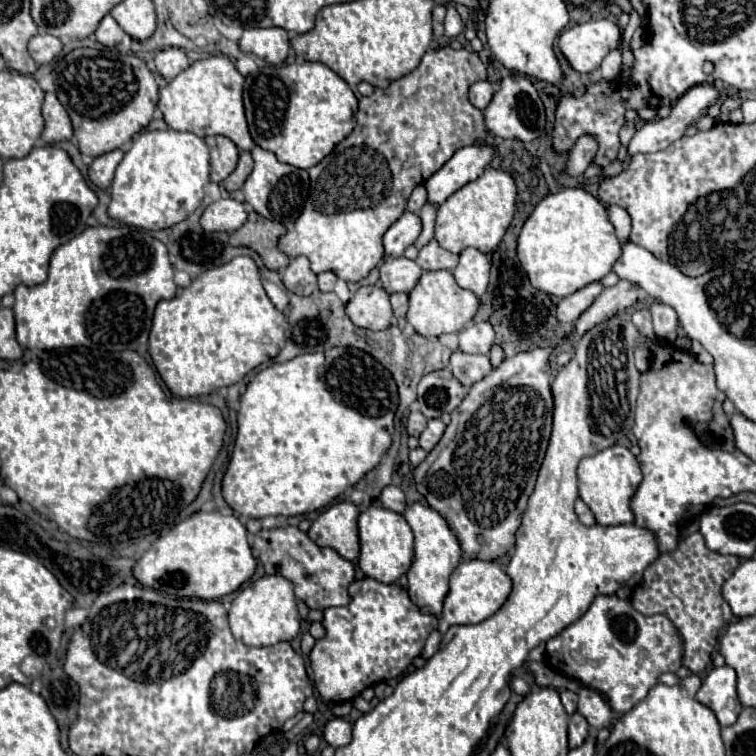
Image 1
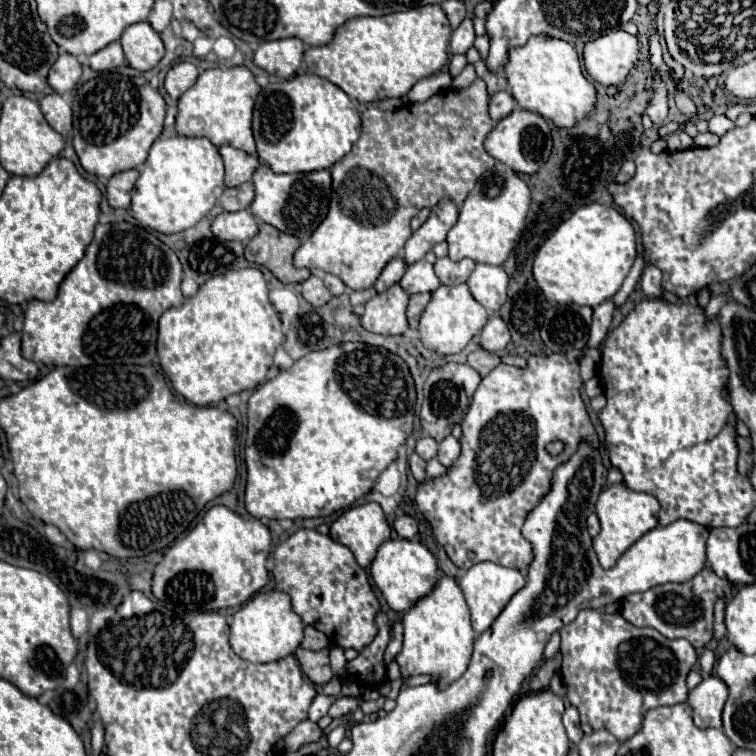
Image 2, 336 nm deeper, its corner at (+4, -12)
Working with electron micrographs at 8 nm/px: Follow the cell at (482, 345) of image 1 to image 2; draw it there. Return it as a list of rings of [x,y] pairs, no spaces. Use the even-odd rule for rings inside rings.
[[[491,316],[481,332],[481,348],[487,352],[503,350],[511,340],[509,328],[501,316]]]

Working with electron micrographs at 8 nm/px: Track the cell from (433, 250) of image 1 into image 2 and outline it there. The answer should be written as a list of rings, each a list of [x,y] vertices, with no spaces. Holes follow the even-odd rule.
[[[439,258],[439,260],[435,262],[435,272],[437,272],[439,280],[441,280],[443,284],[447,284],[447,286],[467,282],[467,278],[469,278],[469,274],[473,272],[473,268],[475,268],[475,262],[469,260],[469,258],[459,260],[459,262],[453,262],[453,260],[449,260],[449,258]]]

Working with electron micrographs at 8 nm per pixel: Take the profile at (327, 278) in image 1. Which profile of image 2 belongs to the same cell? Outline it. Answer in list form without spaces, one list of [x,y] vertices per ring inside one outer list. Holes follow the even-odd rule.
[[[325,274],[325,276],[323,276],[323,282],[325,282],[325,286],[333,292],[333,296],[341,296],[341,294],[345,292],[345,284],[343,284],[343,280],[341,280],[339,276]]]

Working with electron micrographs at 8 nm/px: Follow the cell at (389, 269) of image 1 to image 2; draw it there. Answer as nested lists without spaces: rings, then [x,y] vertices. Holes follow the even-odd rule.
[[[419,260],[417,264],[407,266],[405,276],[401,278],[401,288],[405,288],[407,294],[417,294],[417,292],[433,292],[441,286],[433,264],[429,264],[427,260]]]

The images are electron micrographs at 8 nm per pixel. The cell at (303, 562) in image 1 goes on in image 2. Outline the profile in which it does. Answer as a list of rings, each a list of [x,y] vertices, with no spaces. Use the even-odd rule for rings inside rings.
[[[301,528],[275,548],[275,588],[291,598],[293,612],[301,616],[307,626],[327,634],[331,642],[343,650],[353,648],[361,652],[377,636],[375,616],[381,612],[379,598],[375,596],[365,570],[355,562],[353,552],[331,540],[331,536],[317,530]]]

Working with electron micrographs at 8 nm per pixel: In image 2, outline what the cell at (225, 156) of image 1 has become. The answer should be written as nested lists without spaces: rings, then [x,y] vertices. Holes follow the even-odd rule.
[[[221,146],[219,154],[225,162],[225,184],[231,186],[239,186],[251,180],[253,172],[259,166],[259,158],[251,156],[243,150],[237,150],[233,146]]]

